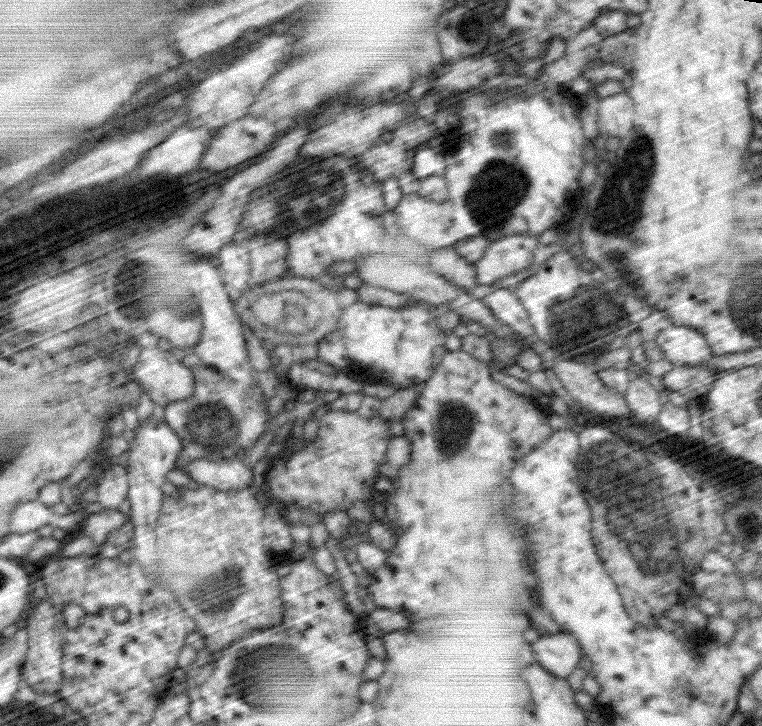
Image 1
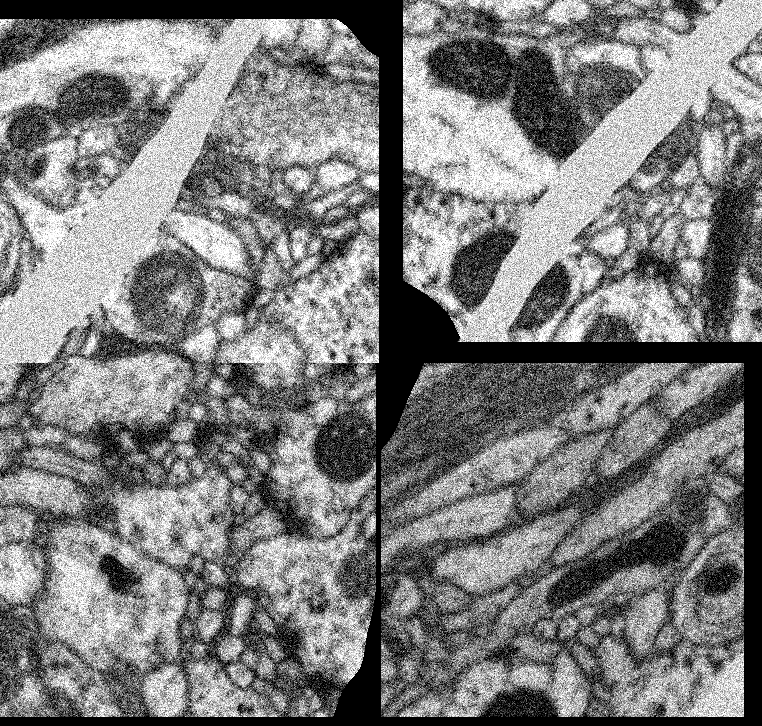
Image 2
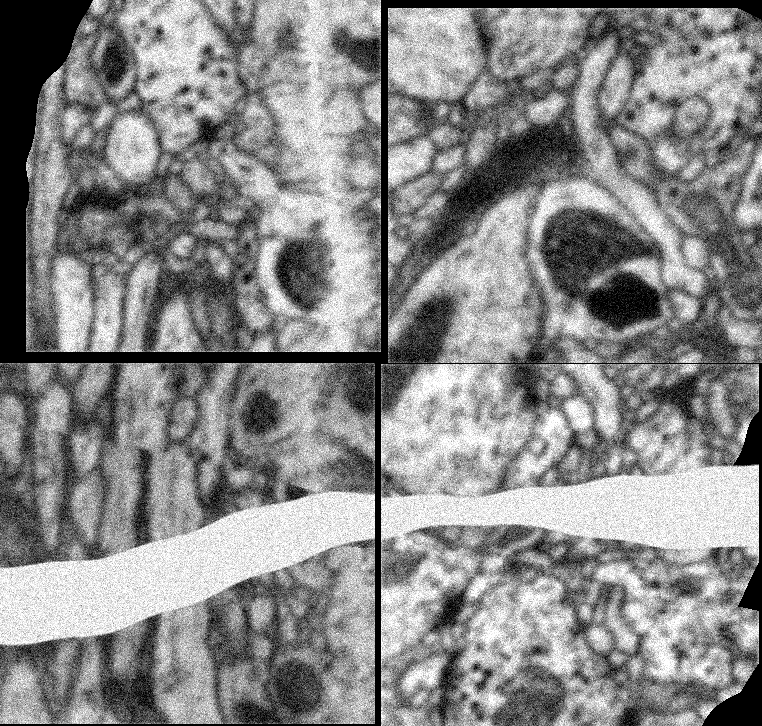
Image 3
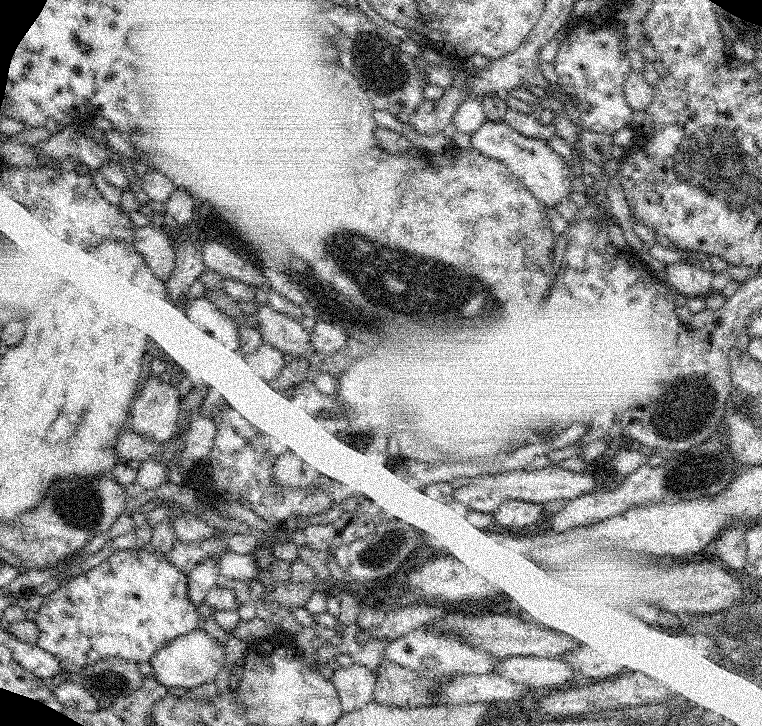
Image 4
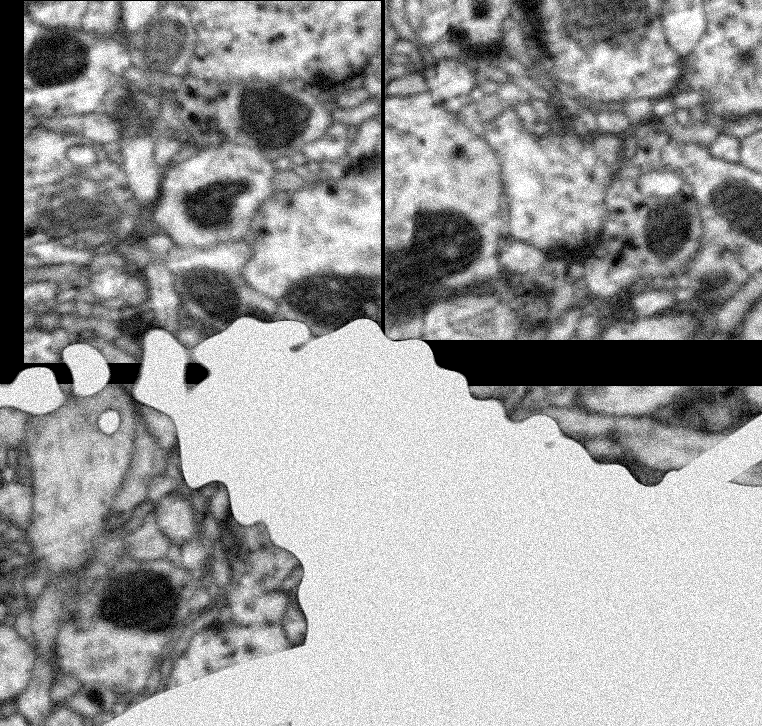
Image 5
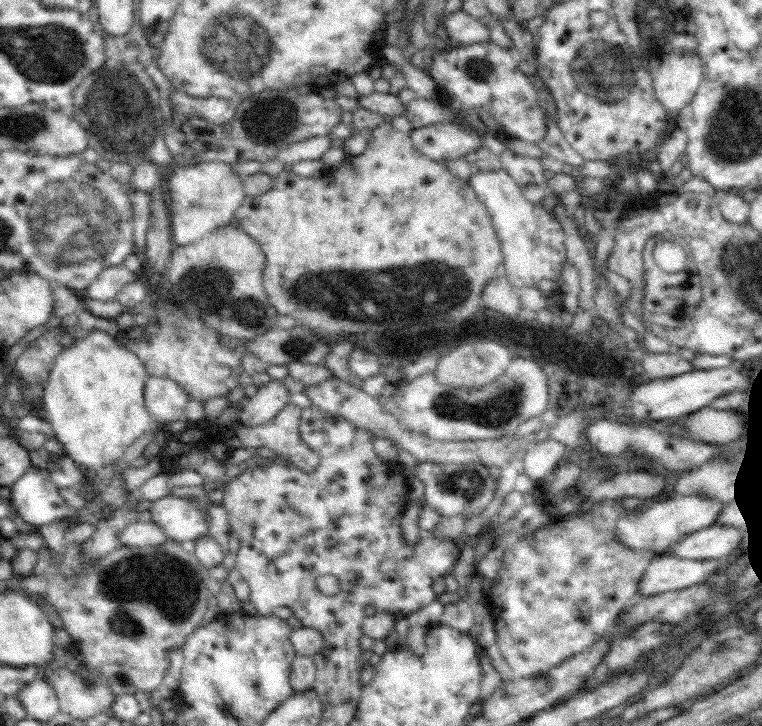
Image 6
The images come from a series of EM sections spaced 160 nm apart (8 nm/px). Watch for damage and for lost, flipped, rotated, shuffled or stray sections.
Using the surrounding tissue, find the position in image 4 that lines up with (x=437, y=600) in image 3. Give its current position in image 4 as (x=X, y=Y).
(x=620, y=272)

